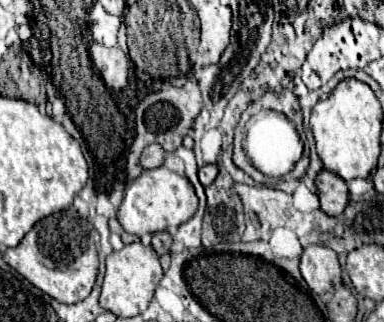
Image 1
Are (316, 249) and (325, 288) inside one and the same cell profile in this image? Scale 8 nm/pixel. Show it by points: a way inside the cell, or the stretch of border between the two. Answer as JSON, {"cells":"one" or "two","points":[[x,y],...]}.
{"cells":"one","points":[[321,269]]}

